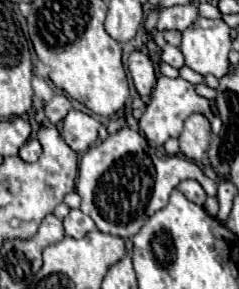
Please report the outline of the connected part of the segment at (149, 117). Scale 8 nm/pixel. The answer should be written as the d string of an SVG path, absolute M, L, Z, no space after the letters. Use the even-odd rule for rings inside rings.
M159 77L157 85L151 93L151 101L143 113L143 117L139 119L139 127L141 133L147 137L149 145L161 147L169 137L179 137L181 129L183 129L183 121L193 115L193 113L203 113L207 117L213 115L211 111L211 103L205 97L199 97L193 89L191 83L187 83L185 79L167 79L167 77Z

